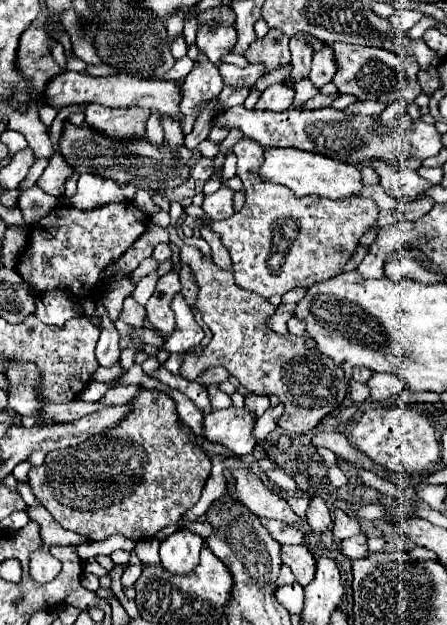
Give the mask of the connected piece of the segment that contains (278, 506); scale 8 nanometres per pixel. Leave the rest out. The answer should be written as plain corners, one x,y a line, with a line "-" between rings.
231,470
231,476
235,480
237,500
245,504
253,514
271,520
289,522
289,524
299,522
299,516
289,508
289,504
277,494
273,494
271,490
267,490
257,474

